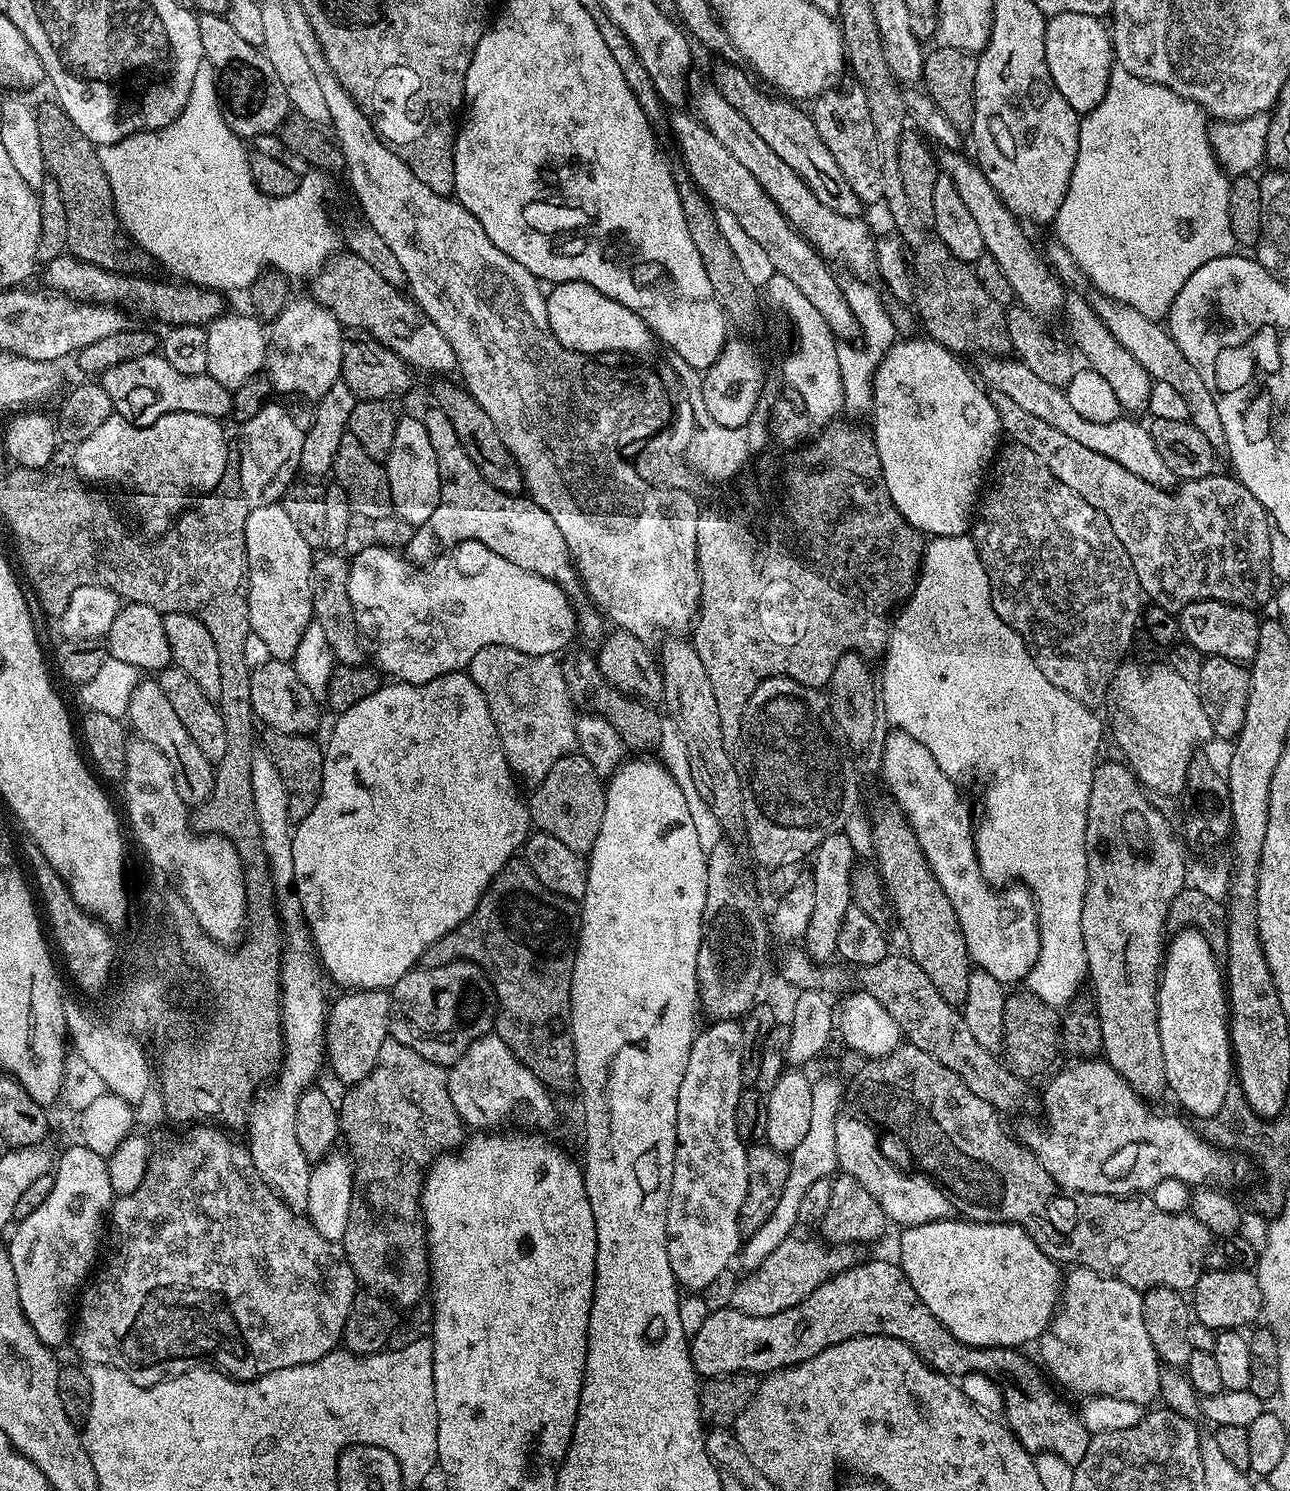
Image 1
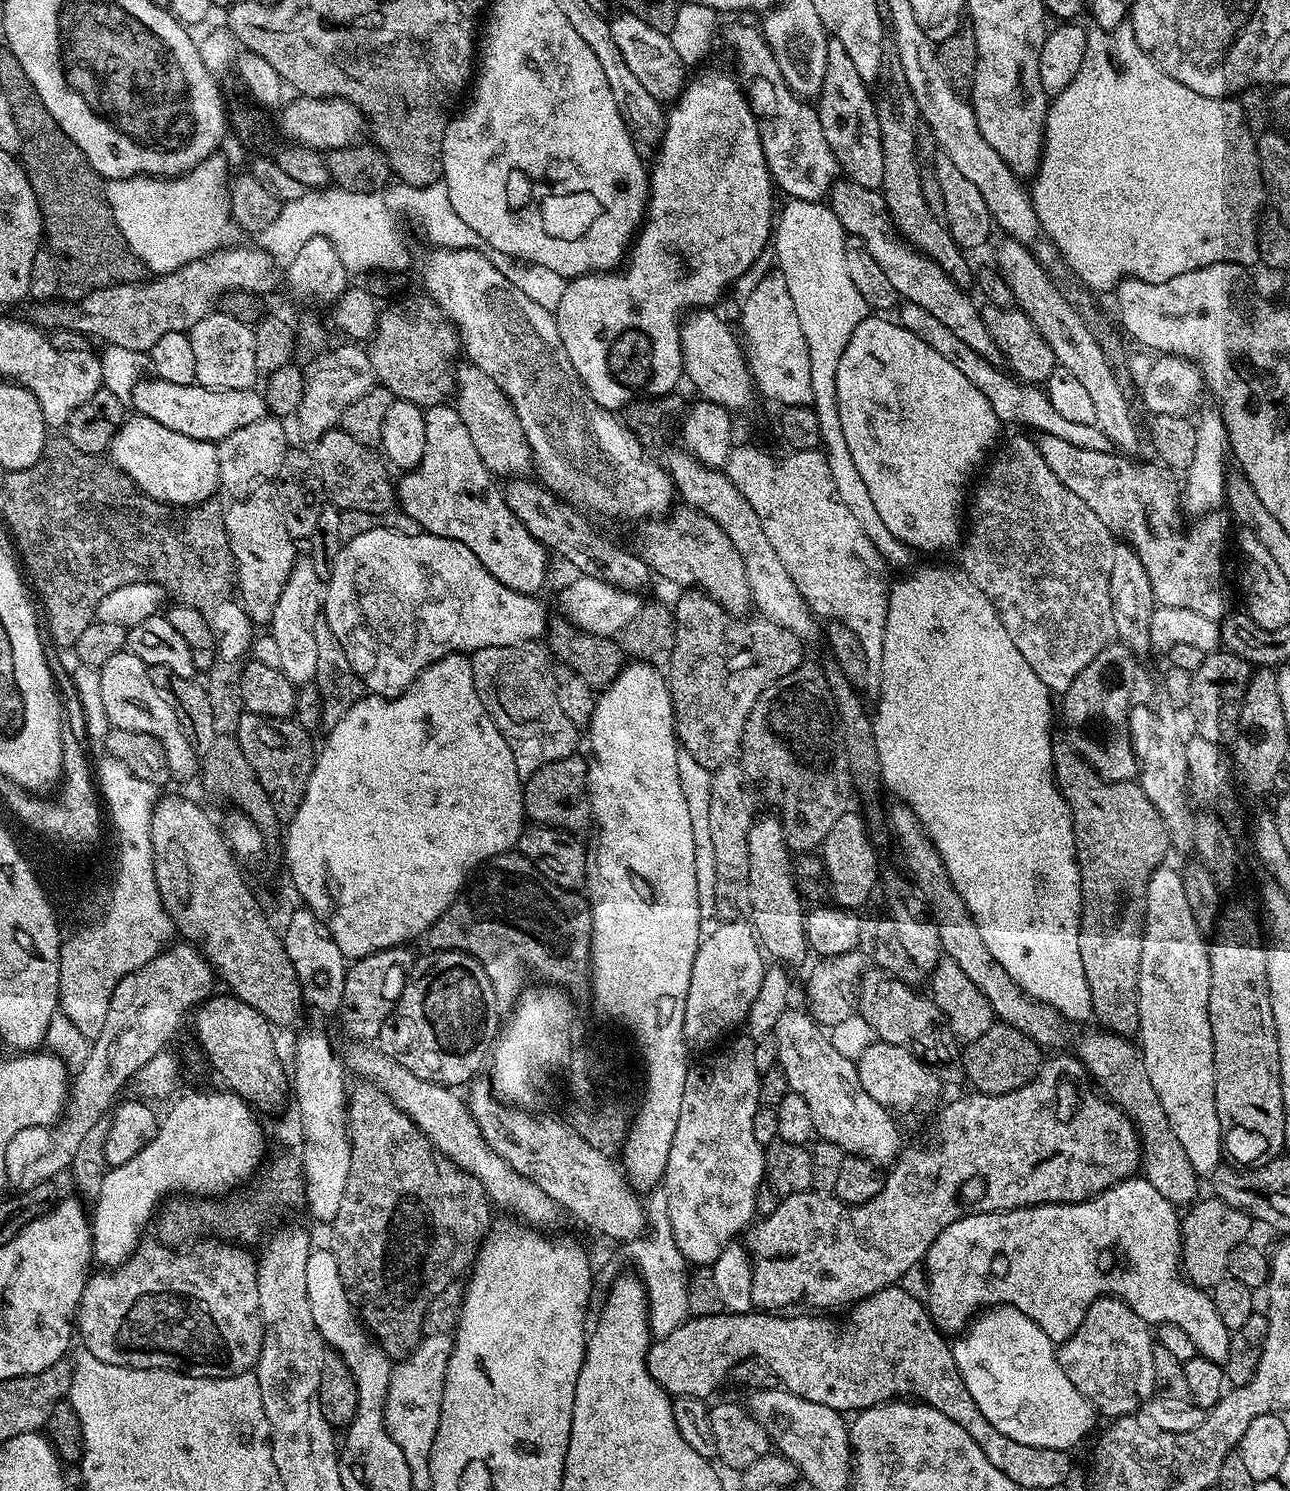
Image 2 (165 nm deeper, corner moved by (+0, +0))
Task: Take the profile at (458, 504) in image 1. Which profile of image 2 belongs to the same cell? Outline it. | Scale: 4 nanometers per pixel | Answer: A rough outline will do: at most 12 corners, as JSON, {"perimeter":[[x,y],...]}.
{"perimeter":[[424,409],[395,485],[427,535],[539,593],[550,553],[506,506],[458,410]]}

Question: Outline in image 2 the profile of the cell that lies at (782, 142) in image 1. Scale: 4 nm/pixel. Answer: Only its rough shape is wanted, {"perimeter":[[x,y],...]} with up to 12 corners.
{"perimeter":[[840,178],[830,207],[901,301],[982,358],[996,343],[978,304],[896,231],[883,191]]}

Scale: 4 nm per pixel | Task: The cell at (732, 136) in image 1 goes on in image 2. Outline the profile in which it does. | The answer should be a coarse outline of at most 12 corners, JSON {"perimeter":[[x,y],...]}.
{"perimeter":[[611,17],[626,66],[656,100],[684,91],[686,65],[667,32]]}

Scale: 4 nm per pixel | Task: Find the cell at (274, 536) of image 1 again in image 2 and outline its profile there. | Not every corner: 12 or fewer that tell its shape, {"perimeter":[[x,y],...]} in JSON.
{"perimeter":[[276,489],[224,513],[236,583],[253,625],[271,625],[298,559]]}

